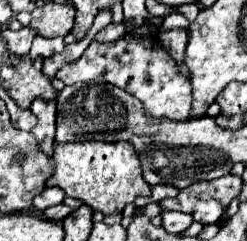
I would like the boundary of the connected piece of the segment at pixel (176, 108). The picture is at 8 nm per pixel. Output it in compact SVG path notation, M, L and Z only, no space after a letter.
M125 35L113 43L93 41L87 51L73 63L67 63L59 69L57 77L65 85L87 83L87 81L105 81L123 91L129 91L139 101L143 101L145 109L153 117L167 117L173 121L187 121L191 111L191 83L183 77L167 53L167 49L157 39L133 39Z

